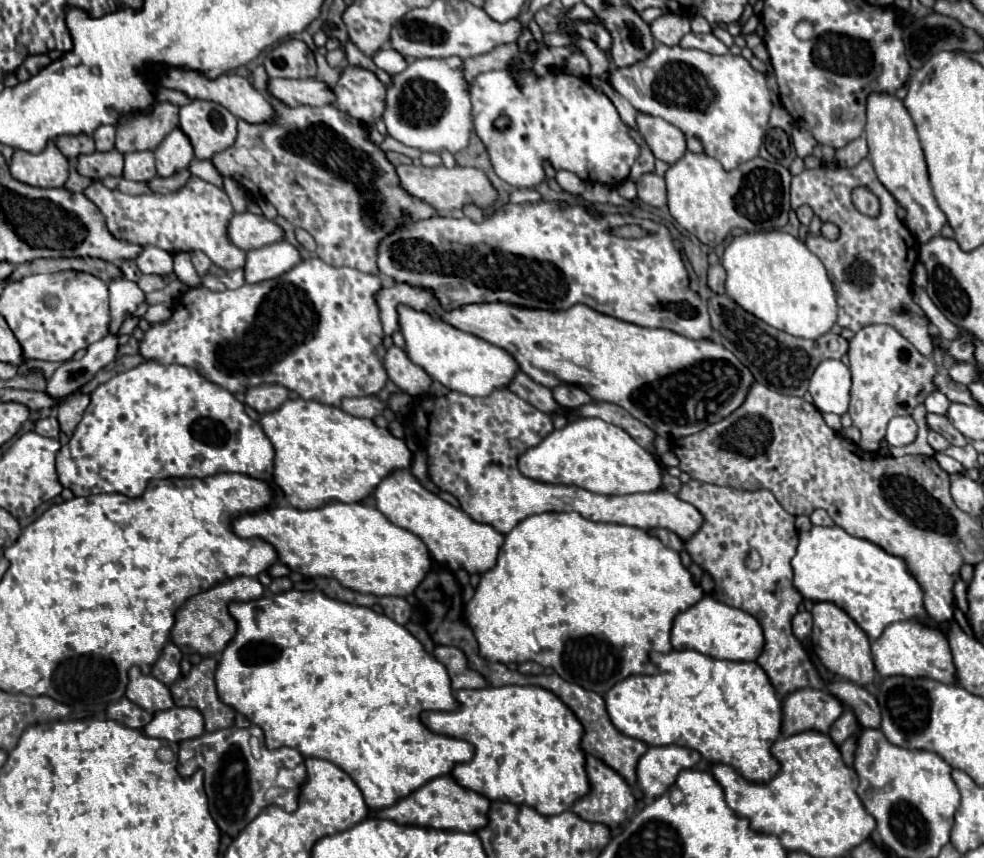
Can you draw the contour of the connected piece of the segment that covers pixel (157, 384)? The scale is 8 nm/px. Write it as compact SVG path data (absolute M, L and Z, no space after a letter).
M143 362L99 384L91 392L91 404L87 406L75 434L57 454L59 482L75 496L117 492L137 498L147 488L147 480L205 478L219 472L237 472L271 482L273 446L263 434L259 422L247 416L243 404L231 392L179 364L165 366L159 362Z

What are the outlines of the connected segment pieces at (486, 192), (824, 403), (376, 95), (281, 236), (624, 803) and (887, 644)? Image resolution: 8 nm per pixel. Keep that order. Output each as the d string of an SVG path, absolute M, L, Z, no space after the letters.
M399 164L395 166L397 174L399 174L399 184L403 186L403 190L407 194L411 194L413 198L423 200L425 204L433 206L437 212L449 212L453 208L463 208L465 204L473 202L479 208L491 206L497 198L495 188L491 186L489 178L477 170L477 168L463 168L463 166L455 166L455 168L445 168L445 166L415 166L415 164Z
M823 360L811 380L809 394L813 396L813 404L821 412L845 414L849 406L849 388L851 388L851 372L841 360Z
M347 64L333 86L333 94L339 110L351 114L351 118L359 118L359 122L367 126L373 126L383 114L387 86L371 70Z
M251 212L235 214L229 222L229 238L241 250L263 248L273 242L285 240L285 232L273 220L265 216L257 216Z
M585 754L585 770L587 770L591 790L583 798L579 798L571 806L571 810L587 822L601 822L601 824L607 824L609 828L621 826L635 812L635 798L633 798L629 784L625 782L625 778L621 774L617 774L603 760L595 758L591 754Z
M903 620L903 622L893 622L885 628L885 632L871 642L871 654L875 668L879 676L909 676L909 678L931 678L943 684L957 684L955 678L955 666L953 666L953 656L947 644L947 638L937 630L919 624L917 620Z

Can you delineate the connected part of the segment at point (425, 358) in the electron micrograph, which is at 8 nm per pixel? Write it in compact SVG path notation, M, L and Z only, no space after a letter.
M399 304L397 316L409 360L421 366L433 380L439 380L449 390L457 390L467 396L489 396L497 388L507 388L519 370L515 358L511 358L511 354L507 354L503 348L447 324L439 312L421 312Z

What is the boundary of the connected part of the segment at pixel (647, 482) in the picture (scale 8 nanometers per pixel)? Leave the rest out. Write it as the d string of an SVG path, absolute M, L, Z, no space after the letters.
M581 418L561 430L553 430L541 444L519 456L523 476L551 482L573 484L595 494L635 494L653 492L661 484L661 468L653 456L643 450L625 430L603 422L601 418Z

